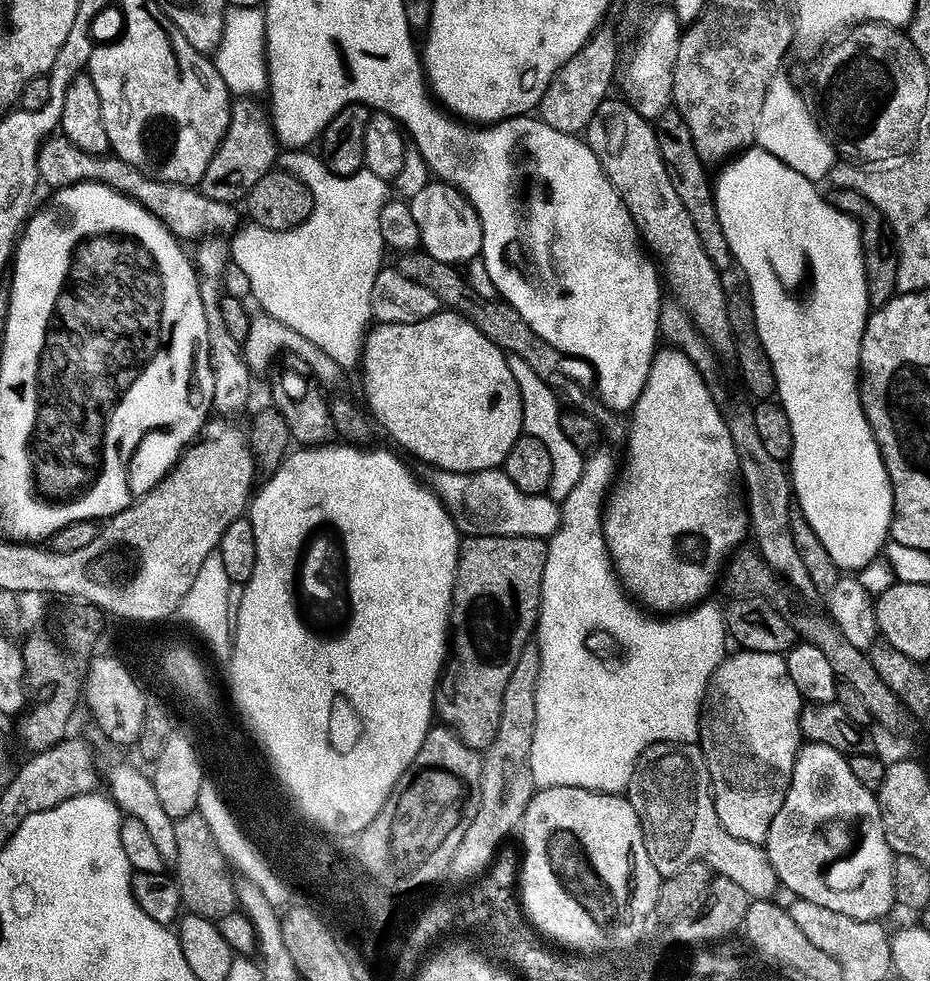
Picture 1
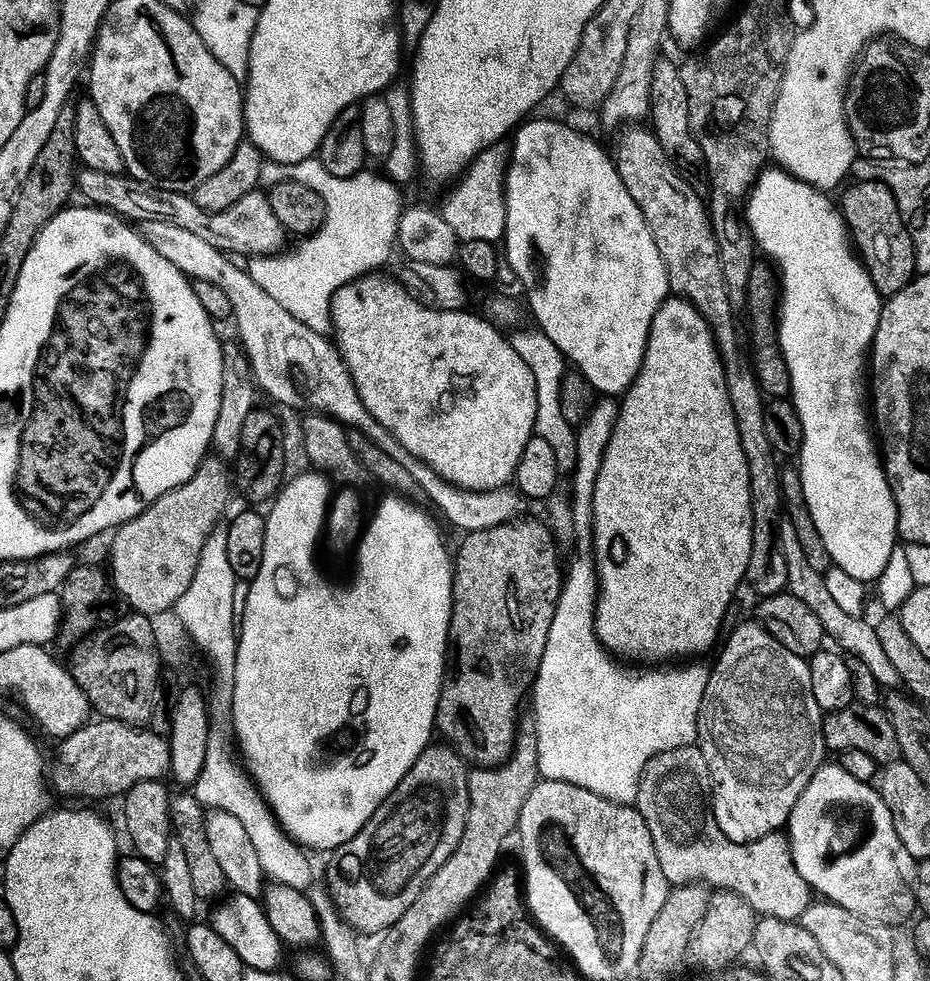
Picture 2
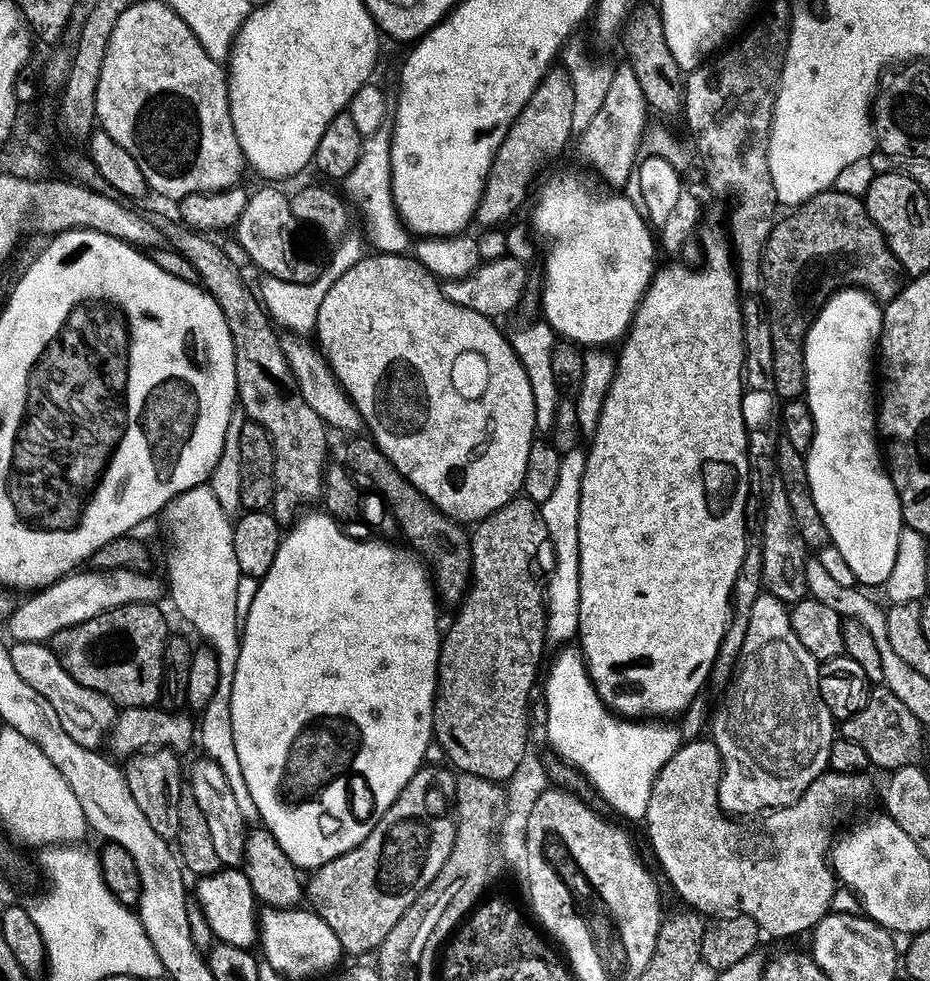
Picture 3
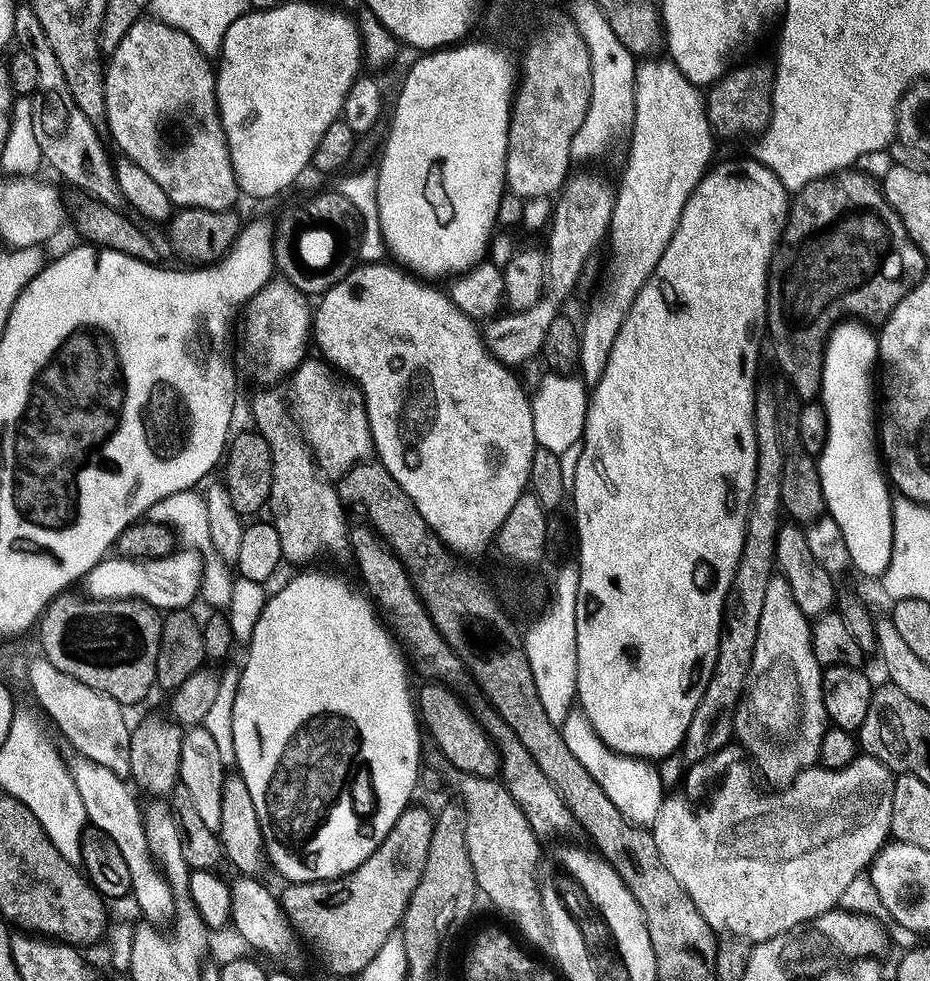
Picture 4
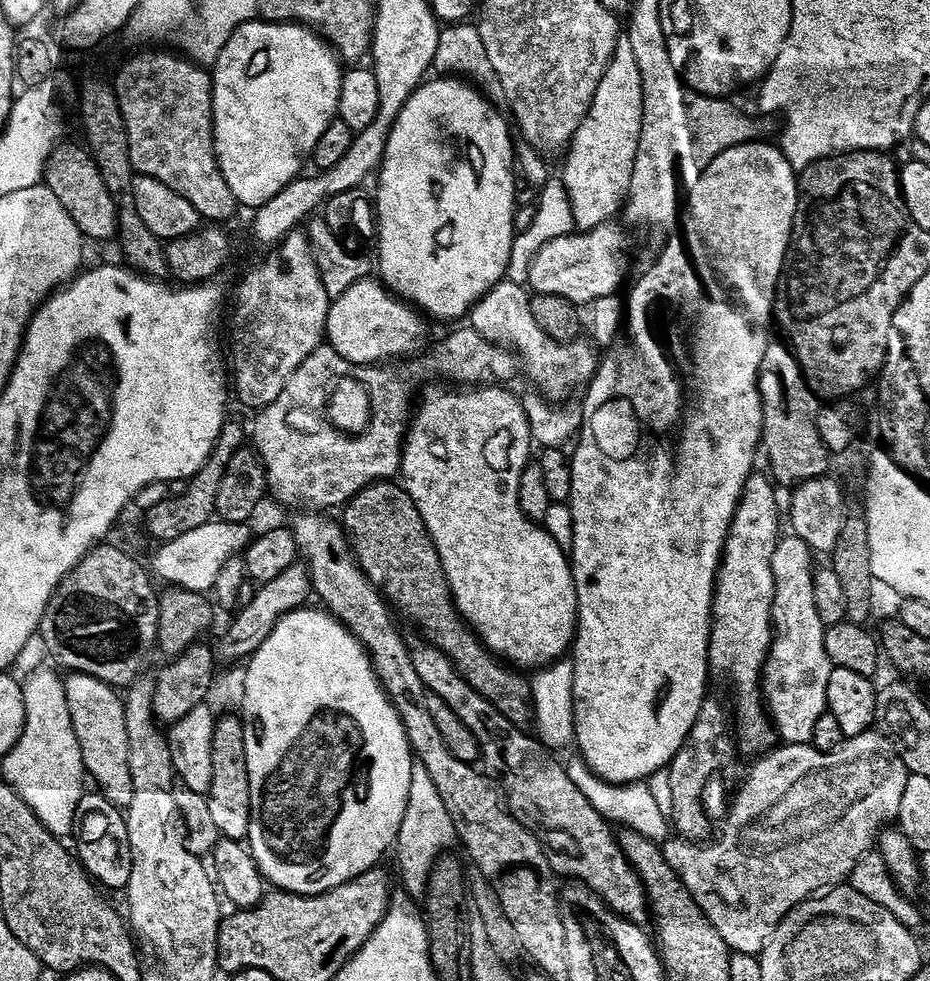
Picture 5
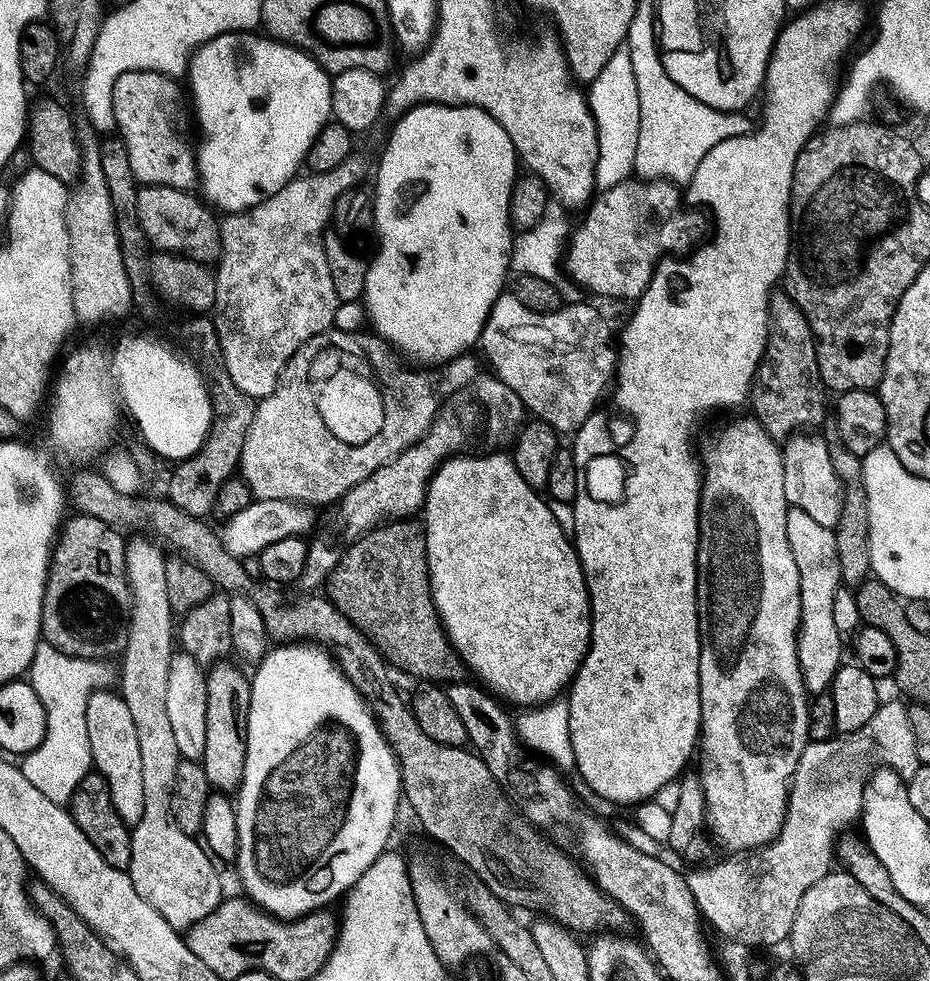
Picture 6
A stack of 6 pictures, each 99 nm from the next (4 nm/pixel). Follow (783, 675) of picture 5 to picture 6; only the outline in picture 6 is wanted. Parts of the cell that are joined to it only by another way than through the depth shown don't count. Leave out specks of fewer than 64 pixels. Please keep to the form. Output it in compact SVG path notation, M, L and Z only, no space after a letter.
M789 507L786 538L790 542L790 554L794 556L794 566L798 566L800 579L800 632L796 635L800 672L804 675L805 689L809 693L820 694L831 685L842 665L842 637L838 626L834 626L834 594L842 587L835 534L833 529L818 526L810 514Z

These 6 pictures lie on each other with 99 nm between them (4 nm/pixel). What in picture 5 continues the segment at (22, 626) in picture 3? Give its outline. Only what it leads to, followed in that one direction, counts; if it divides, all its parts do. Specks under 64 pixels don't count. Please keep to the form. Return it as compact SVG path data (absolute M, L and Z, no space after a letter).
M212 518L207 524L197 526L180 537L161 543L158 547L160 549L152 556L151 575L157 581L165 580L164 584L168 586L207 593L223 564L237 554L243 553L250 539L248 527L247 523L229 524L227 520Z

